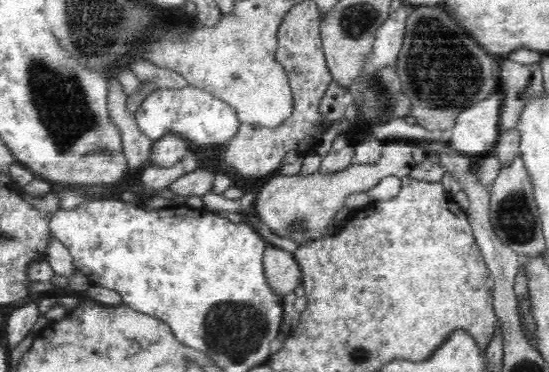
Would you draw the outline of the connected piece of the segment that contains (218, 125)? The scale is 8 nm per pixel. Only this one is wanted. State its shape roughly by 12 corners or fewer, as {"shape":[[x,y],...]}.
{"shape":[[187,85],[157,92],[157,112],[134,112],[151,141],[173,133],[199,148],[229,145],[238,115]]}

